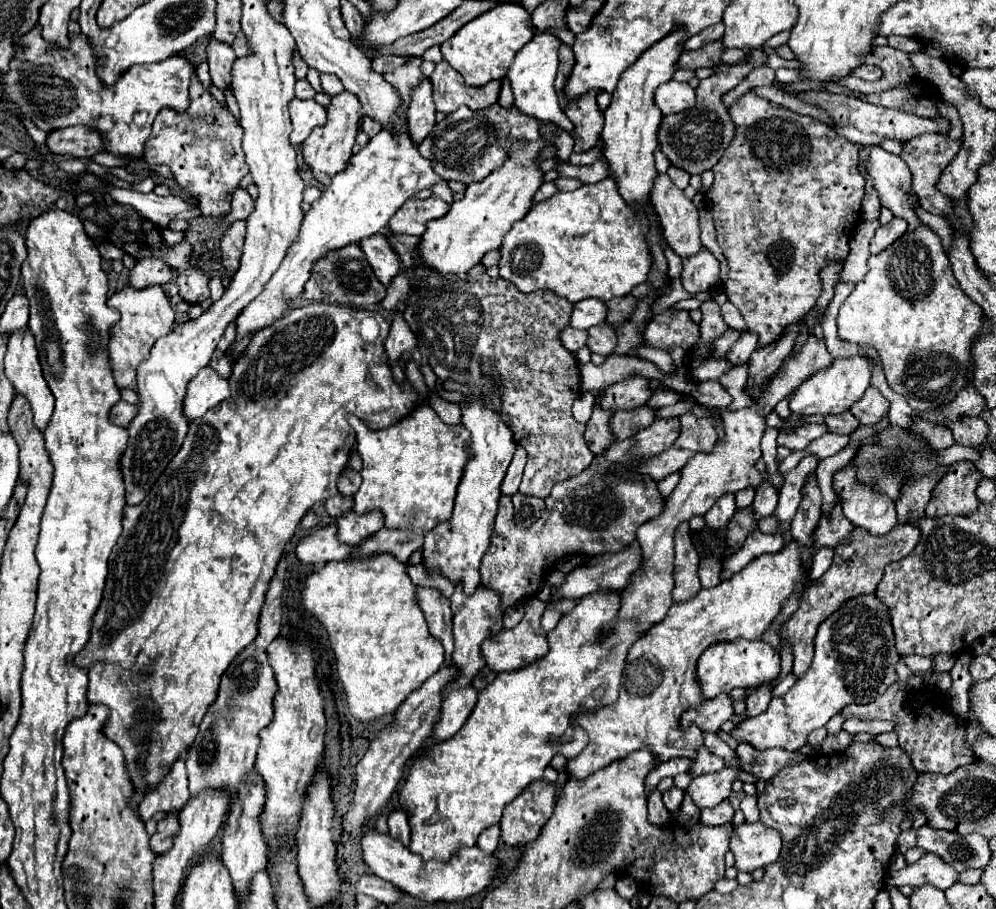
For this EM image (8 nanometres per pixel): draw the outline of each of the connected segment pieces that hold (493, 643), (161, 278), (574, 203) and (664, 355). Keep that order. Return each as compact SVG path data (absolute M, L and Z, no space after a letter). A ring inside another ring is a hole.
M531 598L525 604L525 616L523 620L511 628L511 630L501 630L499 634L495 634L493 638L485 640L485 644L481 646L481 654L487 662L487 666L491 668L491 672L499 674L499 672L507 672L507 670L519 670L523 666L529 666L531 662L535 662L537 658L547 654L547 640L545 640L545 632L541 630L541 614L545 612L545 602Z
M149 256L133 266L129 284L135 288L147 288L151 284L165 284L169 280L173 280L173 272L169 264L165 264L161 258Z
M607 176L601 182L583 184L573 192L557 192L555 196L531 206L527 216L503 238L499 274L501 278L511 280L525 294L535 290L553 290L557 296L563 296L573 304L585 298L611 300L629 294L635 286L647 280L653 266L647 232L649 220L645 218L645 212L641 212L641 206L625 202L621 194L617 194L617 180Z
M640 345L636 348L636 356L653 362L663 373L675 374L676 366L668 352L659 348L651 348L649 346Z

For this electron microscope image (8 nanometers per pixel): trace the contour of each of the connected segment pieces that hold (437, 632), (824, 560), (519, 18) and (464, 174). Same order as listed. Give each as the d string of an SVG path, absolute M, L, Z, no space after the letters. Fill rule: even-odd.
M417 586L417 600L419 608L423 610L429 628L433 630L433 636L443 644L445 648L445 662L451 662L453 652L453 638L451 638L451 608L449 600L437 590L437 588L423 588ZM447 630L449 630L449 642L447 642Z
M822 548L813 558L810 579L816 580L821 577L833 562L834 551L831 548Z
M501 2L489 12L477 16L465 24L465 28L457 30L457 36L451 36L445 44L441 44L443 58L465 78L469 86L483 86L489 80L501 80L507 76L509 64L513 64L513 56L519 48L523 48L533 38L531 16L529 12L515 2Z
M493 104L479 112L459 108L457 112L447 114L445 120L433 126L433 132L429 132L429 136L417 148L423 158L431 160L433 170L443 180L459 180L471 184L481 182L493 170L497 170L509 158L511 146L521 138L525 142L535 142L541 138L537 120L525 116L523 112L517 112L513 106L503 108L499 104Z

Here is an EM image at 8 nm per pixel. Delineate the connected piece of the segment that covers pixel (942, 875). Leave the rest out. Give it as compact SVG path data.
M925 854L923 858L919 858L915 864L905 866L899 872L889 872L887 882L893 886L923 886L923 884L931 884L939 890L947 890L949 886L953 886L959 878L959 872L953 870L947 862L943 862L937 854Z

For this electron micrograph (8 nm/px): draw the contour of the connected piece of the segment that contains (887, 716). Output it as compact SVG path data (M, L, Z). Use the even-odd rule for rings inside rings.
M899 660L897 664L897 682L881 694L877 700L869 704L849 704L841 710L845 718L859 718L859 720L887 720L893 722L893 732L899 736L899 748L909 754L913 768L917 772L937 772L937 774L951 774L959 766L971 764L977 760L971 748L967 748L967 720L951 710L949 702L937 692L923 700L923 696L915 690L907 690L907 680L913 676L911 668Z

